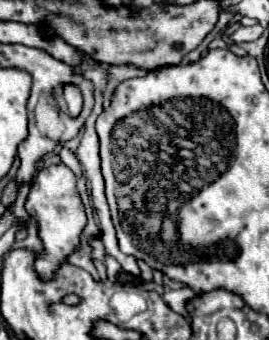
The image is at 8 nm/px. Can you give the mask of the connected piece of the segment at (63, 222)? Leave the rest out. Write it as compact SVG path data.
M65 164L43 168L31 182L25 210L39 226L43 254L35 256L33 268L35 268L35 272L41 272L43 278L51 278L47 272L57 272L59 266L65 264L67 257L80 246L81 234L75 234L75 232L79 230L77 226L81 222L81 216L85 214L85 208L83 208L75 182L77 182L75 174Z

